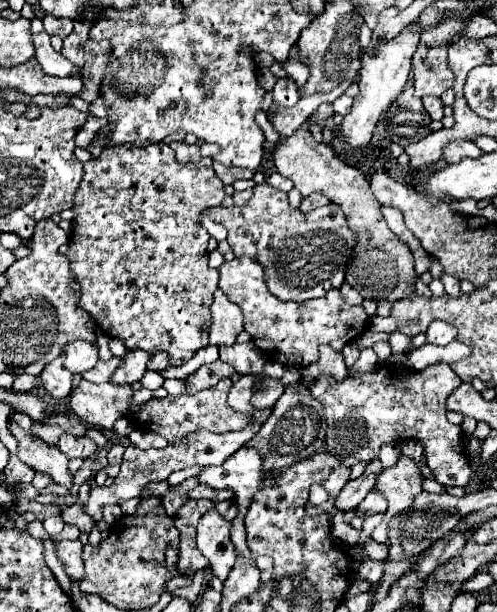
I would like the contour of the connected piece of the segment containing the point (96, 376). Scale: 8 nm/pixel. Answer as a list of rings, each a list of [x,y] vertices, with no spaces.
[[[112,356],[112,358],[106,360],[106,362],[100,360],[96,368],[92,368],[92,370],[88,370],[88,372],[84,374],[84,378],[92,380],[92,382],[108,382],[108,380],[112,378],[114,370],[118,368],[118,364],[122,364],[122,356]]]

